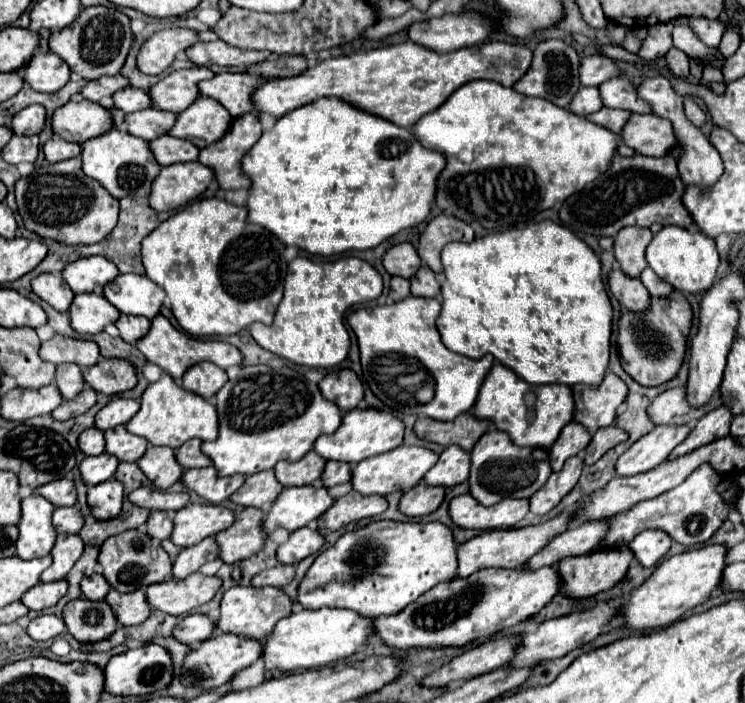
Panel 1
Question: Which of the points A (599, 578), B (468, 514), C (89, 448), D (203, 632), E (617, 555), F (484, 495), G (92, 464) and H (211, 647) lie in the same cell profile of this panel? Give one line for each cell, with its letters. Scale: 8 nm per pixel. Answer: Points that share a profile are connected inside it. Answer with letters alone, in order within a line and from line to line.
A E
B
C
D
F
G
H

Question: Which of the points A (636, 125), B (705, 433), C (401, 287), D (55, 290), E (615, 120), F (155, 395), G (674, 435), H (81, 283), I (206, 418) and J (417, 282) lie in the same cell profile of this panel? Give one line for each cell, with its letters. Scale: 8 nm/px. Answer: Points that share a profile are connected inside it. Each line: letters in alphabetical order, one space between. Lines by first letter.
A
B
C
D
E
F I
G
H
J

